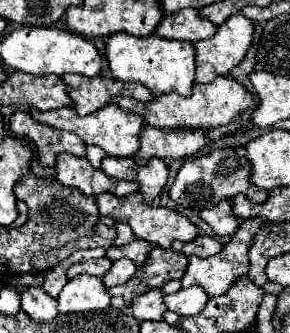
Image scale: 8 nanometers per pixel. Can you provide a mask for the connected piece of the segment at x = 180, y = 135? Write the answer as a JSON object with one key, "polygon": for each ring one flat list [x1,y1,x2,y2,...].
{"polygon":[[146,124,140,134,140,148,134,154,134,160,144,166,152,158,194,156,202,148,204,148,202,130,160,130]]}

